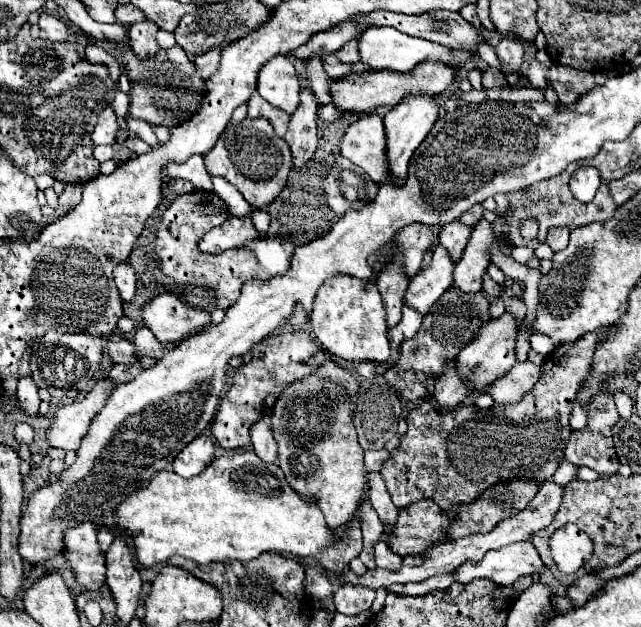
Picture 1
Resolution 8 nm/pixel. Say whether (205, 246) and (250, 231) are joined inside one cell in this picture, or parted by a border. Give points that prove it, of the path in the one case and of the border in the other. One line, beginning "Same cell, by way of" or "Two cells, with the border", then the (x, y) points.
Same cell, by way of (223, 239)

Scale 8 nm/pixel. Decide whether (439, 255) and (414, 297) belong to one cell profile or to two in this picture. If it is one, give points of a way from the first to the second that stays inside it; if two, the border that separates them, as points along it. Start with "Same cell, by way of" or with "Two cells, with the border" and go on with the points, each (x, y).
Same cell, by way of (432, 294)

